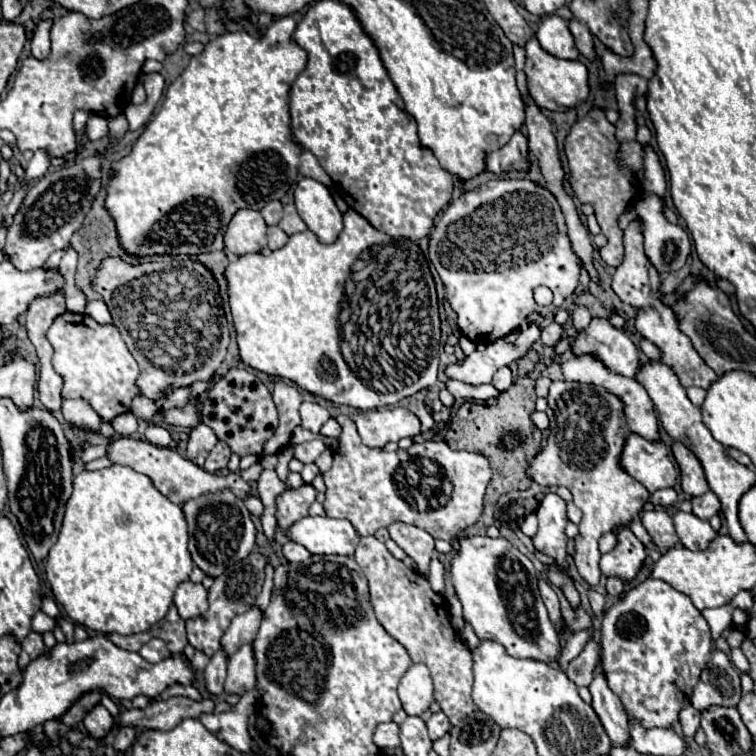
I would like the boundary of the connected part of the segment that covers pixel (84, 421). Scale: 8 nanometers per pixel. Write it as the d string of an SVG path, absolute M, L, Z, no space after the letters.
M63 399L61 405L65 421L69 421L75 427L89 429L89 431L99 431L99 415L97 411L85 401L85 399Z

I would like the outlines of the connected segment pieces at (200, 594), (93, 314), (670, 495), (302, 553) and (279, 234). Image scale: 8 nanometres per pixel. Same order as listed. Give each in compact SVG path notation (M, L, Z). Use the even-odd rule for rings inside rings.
M185 581L177 587L177 591L173 595L173 603L175 603L179 615L185 621L193 619L193 617L205 613L205 609L207 609L207 591L203 589L203 585Z
M101 299L89 303L87 309L85 309L85 313L87 313L91 319L95 319L99 325L109 325L109 323L111 323L111 315L109 315L109 311L107 311L107 305L105 305Z
M659 489L659 491L655 491L651 495L649 501L653 505L657 505L657 507L669 507L669 505L673 505L677 501L677 493L675 493L675 489Z
M287 541L287 543L283 545L283 555L285 555L287 561L291 561L291 563L301 563L301 561L305 561L305 559L311 557L311 553L309 553L303 545L293 543L293 541Z
M269 227L267 229L267 239L269 239L269 249L279 249L285 245L287 235L279 227Z

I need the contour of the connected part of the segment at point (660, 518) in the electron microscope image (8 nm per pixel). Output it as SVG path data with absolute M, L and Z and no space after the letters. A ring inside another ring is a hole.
M643 511L641 521L659 549L671 549L679 543L673 519L665 511Z

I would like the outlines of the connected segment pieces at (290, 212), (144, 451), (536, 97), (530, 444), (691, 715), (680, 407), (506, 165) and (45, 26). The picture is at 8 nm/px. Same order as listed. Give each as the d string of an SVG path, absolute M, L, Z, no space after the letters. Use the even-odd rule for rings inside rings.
M293 203L285 205L285 215L283 215L279 227L281 227L287 235L293 235L293 233L299 233L299 231L305 231L305 229L307 229L307 225L305 225L303 219L299 217L299 213L297 213L297 209L295 209Z
M117 435L117 437L111 437L109 443L107 443L107 459L111 463L119 463L119 465L129 465L133 467L137 473L143 473L147 475L153 485L165 495L169 497L173 503L181 505L183 501L187 499L193 499L193 497L199 497L201 493L207 493L207 491L213 491L213 489L231 489L233 493L237 493L237 497L245 499L245 495L249 493L249 485L241 479L239 473L229 473L225 477L217 477L217 475L211 475L207 473L205 469L193 465L189 459L183 459L177 451L169 449L169 447L157 447L145 439L135 439L135 437L123 437L123 435Z
M531 37L525 45L527 51L527 61L525 61L525 75L527 75L527 85L533 101L541 109L551 109L551 111L565 111L569 107L575 107L577 103L585 101L589 97L589 83L587 83L587 67L581 61L567 61L553 57L547 53L537 37Z
M519 375L517 381L513 383L513 387L509 391L505 391L503 395L499 395L499 401L495 407L487 407L487 405L479 405L479 403L463 403L455 417L449 423L445 441L451 449L465 449L465 451L473 451L483 455L493 471L491 483L487 487L485 493L485 509L481 519L465 529L465 535L473 535L473 533L485 533L485 529L493 523L493 519L487 519L493 515L495 507L495 499L503 493L515 491L515 489L529 489L531 487L531 479L525 475L525 469L529 467L529 463L533 461L533 457L541 451L541 431L535 427L535 423L531 421L531 413L535 411L535 381L527 375Z
M687 705L687 707L681 709L679 723L683 727L683 735L685 737L693 737L695 735L695 731L699 727L699 717L701 717L701 713L697 709L693 709L693 705Z
M651 363L651 365L645 365L639 369L637 373L637 381L643 383L643 387L647 389L647 393L651 395L653 403L657 405L657 413L659 413L659 421L663 425L663 429L679 443L683 443L687 447L689 443L689 449L695 453L695 457L701 461L701 465L705 465L705 477L707 477L707 483L711 487L711 491L721 499L721 509L725 511L725 517L727 517L727 527L729 527L729 535L735 539L735 541L745 541L745 531L741 529L739 525L739 519L737 519L737 503L741 499L741 495L755 483L755 473L751 469L747 469L745 465L737 463L729 453L727 453L727 447L721 445L719 441L713 439L713 435L709 433L709 429L705 429L703 421L701 421L701 411L699 407L695 407L687 393L685 393L685 387L677 381L675 373L671 369L665 369L665 365L659 365L659 363Z
M517 131L505 147L489 153L487 171L501 175L503 171L511 171L511 169L527 169L529 167L527 155L529 155L527 139L521 131Z
M43 21L39 23L37 31L33 33L33 39L31 39L31 55L39 61L47 59L49 57L49 27L51 27L51 21Z

